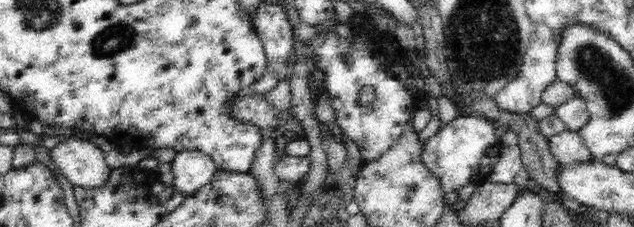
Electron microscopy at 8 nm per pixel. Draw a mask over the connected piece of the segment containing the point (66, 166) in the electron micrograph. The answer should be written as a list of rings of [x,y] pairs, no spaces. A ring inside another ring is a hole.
[[[88,136],[80,140],[80,138],[64,138],[62,142],[58,142],[58,146],[52,148],[49,152],[52,161],[56,162],[58,169],[64,174],[66,179],[72,182],[72,186],[76,188],[102,188],[110,178],[112,169],[106,165],[103,145],[96,146],[96,140],[93,138],[88,142]]]

